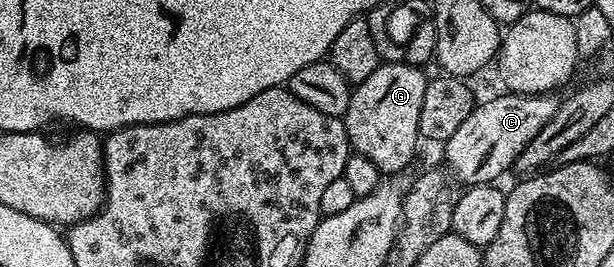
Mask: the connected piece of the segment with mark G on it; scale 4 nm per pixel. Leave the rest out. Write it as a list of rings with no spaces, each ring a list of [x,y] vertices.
[[[382,62],[367,76],[367,80],[352,87],[351,104],[344,116],[345,131],[350,147],[367,156],[385,176],[395,176],[413,158],[419,132],[419,111],[423,108],[423,92],[427,92],[429,78],[420,66],[404,62]]]

